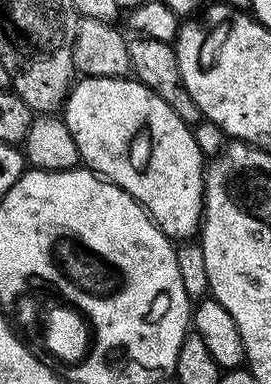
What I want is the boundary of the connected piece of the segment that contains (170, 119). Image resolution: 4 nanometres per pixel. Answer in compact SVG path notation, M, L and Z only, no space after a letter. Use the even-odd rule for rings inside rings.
M82 76L66 96L64 119L68 130L72 130L72 138L76 138L81 163L89 171L125 190L171 241L186 242L199 235L202 198L206 194L204 154L200 146L196 146L191 125L183 122L164 98L136 78Z

